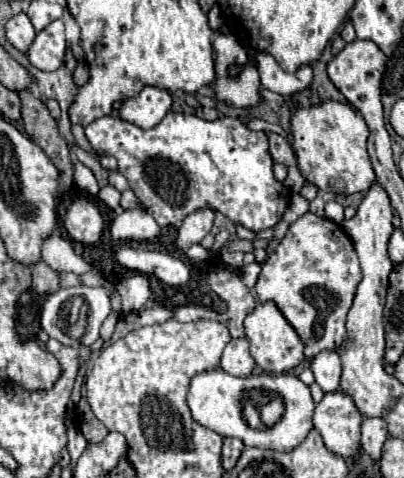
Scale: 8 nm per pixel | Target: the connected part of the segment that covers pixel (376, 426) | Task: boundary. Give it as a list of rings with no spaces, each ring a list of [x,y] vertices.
[[[362,418],[362,450],[374,458],[380,460],[382,444],[388,438],[388,424],[382,418]]]

